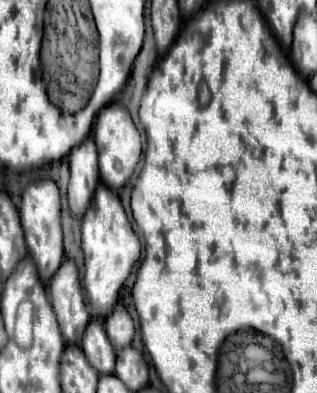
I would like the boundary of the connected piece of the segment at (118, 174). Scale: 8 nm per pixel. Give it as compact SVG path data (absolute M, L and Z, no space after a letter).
M112 102L108 106L104 106L96 118L96 124L94 124L94 142L98 146L98 160L100 160L100 178L102 182L118 192L126 182L128 178L132 176L138 160L140 160L140 154L142 154L142 140L140 140L140 134L128 114L128 110L118 104L118 102Z

